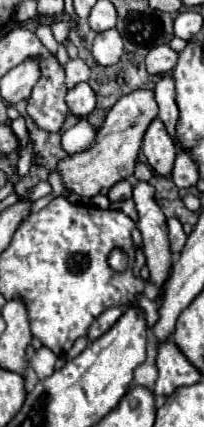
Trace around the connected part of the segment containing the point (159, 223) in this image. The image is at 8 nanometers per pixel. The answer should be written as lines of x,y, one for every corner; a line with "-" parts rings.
137,180
133,186
133,202
139,214
137,228
143,236
143,252
151,270
151,282
163,286
171,270
171,250
167,240
167,220
155,202
155,188
149,182

